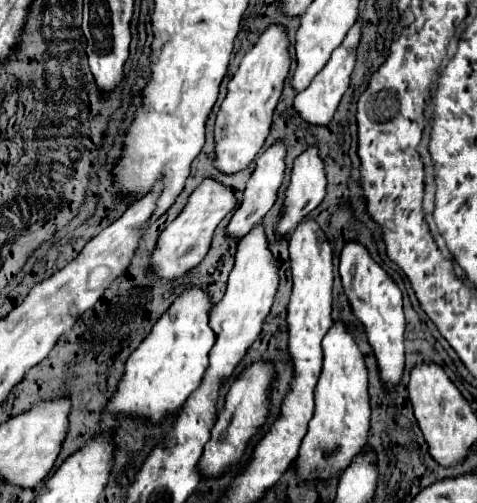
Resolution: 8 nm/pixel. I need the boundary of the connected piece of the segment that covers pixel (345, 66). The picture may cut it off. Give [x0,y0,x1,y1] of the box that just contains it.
[294,19,364,125]

